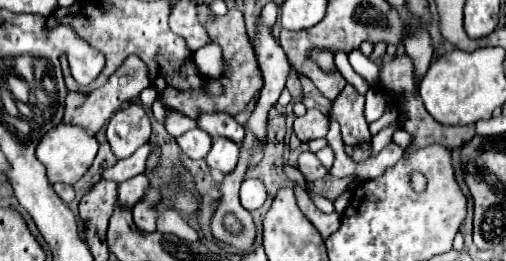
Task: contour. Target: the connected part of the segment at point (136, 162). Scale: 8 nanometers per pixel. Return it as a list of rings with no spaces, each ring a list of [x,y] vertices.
[[[148,140],[142,148],[138,148],[130,158],[118,160],[112,168],[102,170],[101,179],[114,180],[114,182],[124,182],[126,178],[132,178],[136,174],[142,174],[146,168],[146,158],[148,152],[152,150],[152,140]]]

